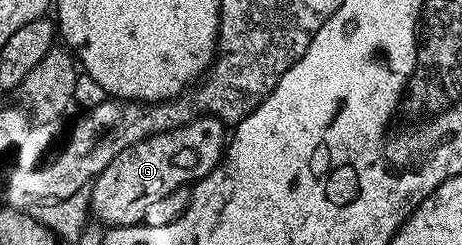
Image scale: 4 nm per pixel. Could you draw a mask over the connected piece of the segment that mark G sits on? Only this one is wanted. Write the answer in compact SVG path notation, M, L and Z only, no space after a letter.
M208 116L197 117L187 125L132 143L132 147L120 151L120 155L116 155L90 185L91 214L95 218L98 216L106 227L141 223L144 210L152 202L168 195L168 191L176 191L208 176L222 160L227 141L223 122Z

